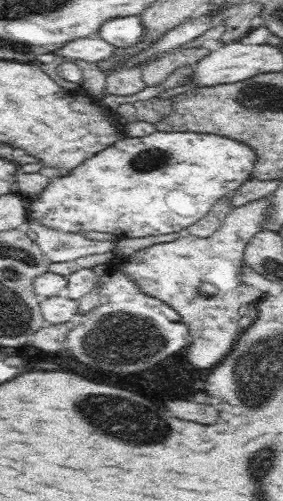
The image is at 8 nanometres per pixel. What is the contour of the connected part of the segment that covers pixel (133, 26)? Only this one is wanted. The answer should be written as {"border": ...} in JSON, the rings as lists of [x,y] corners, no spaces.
{"border":[[[138,16],[112,18],[100,24],[94,36],[113,47],[130,46],[140,38],[141,28]]]}

